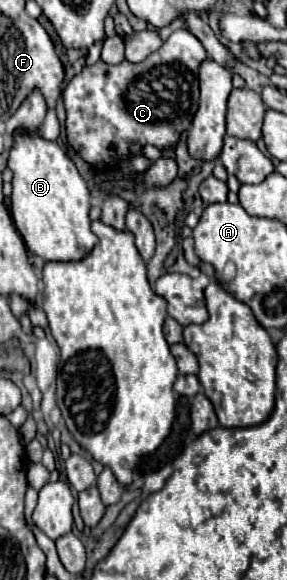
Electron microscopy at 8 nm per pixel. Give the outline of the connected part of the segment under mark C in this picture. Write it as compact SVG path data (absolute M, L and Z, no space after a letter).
M176 30L164 42L164 46L142 62L134 64L122 60L120 64L106 64L98 60L92 66L84 66L64 88L64 108L66 108L66 136L68 144L76 154L90 166L104 170L106 166L118 166L118 162L132 158L132 144L140 146L140 154L146 144L152 144L160 150L174 150L180 134L186 132L192 124L192 118L198 110L198 66L206 58L204 46L188 30Z

